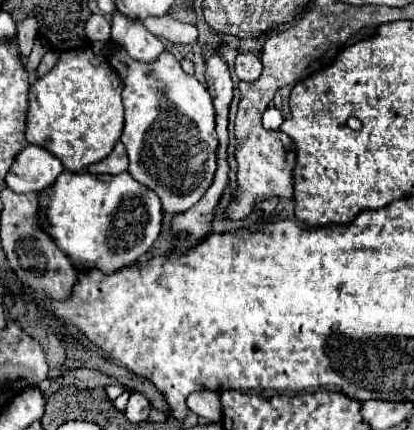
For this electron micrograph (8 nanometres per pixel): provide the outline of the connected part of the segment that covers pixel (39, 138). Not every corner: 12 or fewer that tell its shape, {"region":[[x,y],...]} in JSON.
{"region":[[91,48],[31,86],[27,142],[71,172],[123,132],[123,82]]}

